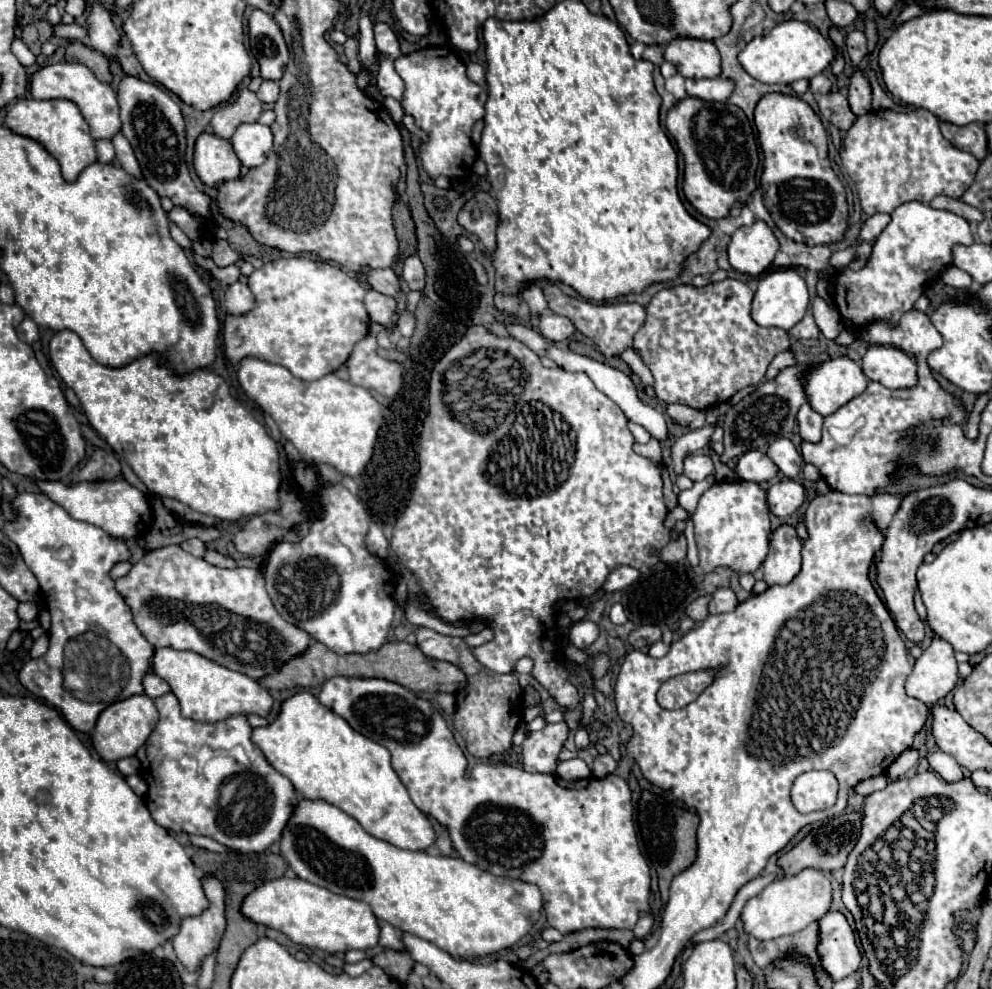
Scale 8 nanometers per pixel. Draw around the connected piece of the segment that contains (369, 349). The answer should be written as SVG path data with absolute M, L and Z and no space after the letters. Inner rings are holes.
M367 335L359 341L347 359L351 383L375 389L385 397L395 397L403 383L403 367L393 361L385 361L377 355L377 341L375 337Z

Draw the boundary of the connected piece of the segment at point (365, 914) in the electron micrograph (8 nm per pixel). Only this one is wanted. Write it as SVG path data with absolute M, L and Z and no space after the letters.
M299 877L275 879L257 887L243 901L243 915L255 923L285 933L293 943L321 949L327 953L343 953L349 949L371 949L379 941L379 921L367 903L331 893L319 885Z

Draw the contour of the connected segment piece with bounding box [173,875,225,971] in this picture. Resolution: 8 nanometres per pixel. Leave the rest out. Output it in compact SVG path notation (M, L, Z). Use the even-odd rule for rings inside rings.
M205 875L203 889L205 889L205 895L209 899L209 909L205 909L203 915L199 915L199 917L183 919L179 933L173 937L173 947L175 947L177 959L189 971L197 971L201 967L201 963L205 961L205 957L211 955L213 951L217 951L219 941L223 937L223 931L225 931L225 891L223 891L223 885L213 875Z

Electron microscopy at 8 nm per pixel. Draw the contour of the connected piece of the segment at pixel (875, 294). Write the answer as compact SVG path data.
M919 201L899 205L891 213L887 229L875 239L867 265L859 271L845 267L835 279L833 299L845 325L865 327L875 321L897 323L903 313L913 309L927 281L937 279L937 267L951 263L951 247L971 245L973 241L969 223L951 211L939 211Z

